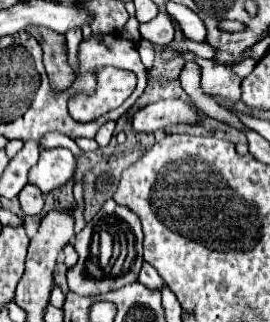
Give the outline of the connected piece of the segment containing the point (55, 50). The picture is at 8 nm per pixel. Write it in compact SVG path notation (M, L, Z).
M27 26L25 32L29 32L33 38L37 38L37 42L43 48L43 64L47 68L51 86L55 90L65 90L67 86L71 86L75 76L73 76L73 68L67 62L65 34L57 34L53 30L41 28L41 26Z

